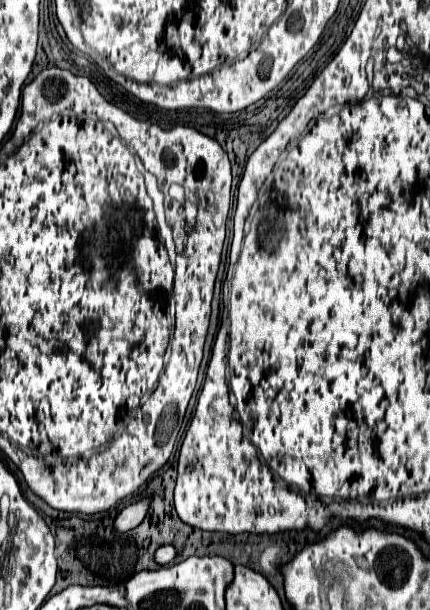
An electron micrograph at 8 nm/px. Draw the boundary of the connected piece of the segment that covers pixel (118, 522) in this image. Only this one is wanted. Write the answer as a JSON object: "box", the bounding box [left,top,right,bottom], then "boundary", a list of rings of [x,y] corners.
{"box":[114,498,148,532],"boundary":[[[148,498],[136,502],[136,504],[128,504],[126,508],[122,508],[122,512],[118,512],[118,516],[114,518],[114,530],[116,532],[128,532],[134,530],[146,516],[148,510]]]}

